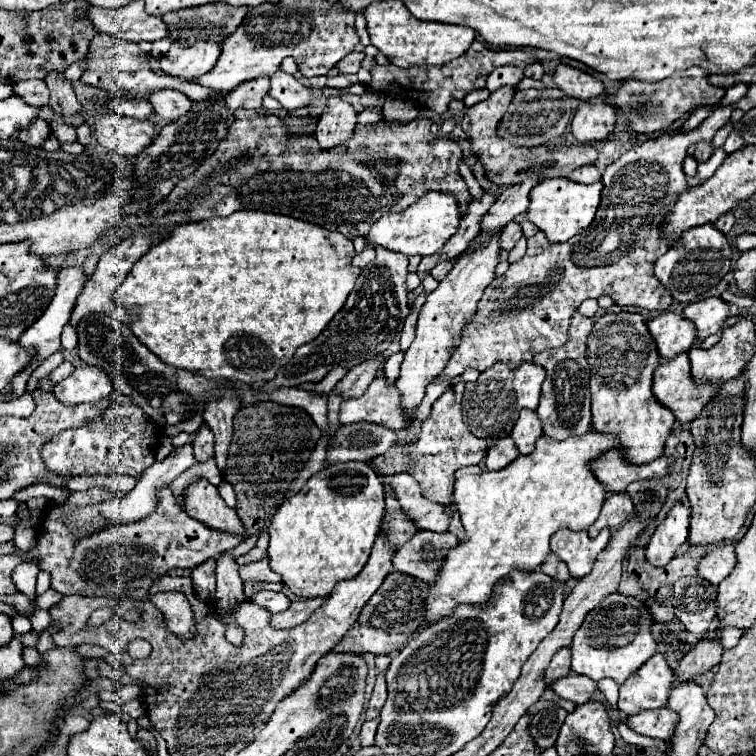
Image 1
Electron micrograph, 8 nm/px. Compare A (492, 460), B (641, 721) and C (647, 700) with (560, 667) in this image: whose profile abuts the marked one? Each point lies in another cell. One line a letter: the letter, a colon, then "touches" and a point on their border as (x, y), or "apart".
A: apart
B: apart
C: apart

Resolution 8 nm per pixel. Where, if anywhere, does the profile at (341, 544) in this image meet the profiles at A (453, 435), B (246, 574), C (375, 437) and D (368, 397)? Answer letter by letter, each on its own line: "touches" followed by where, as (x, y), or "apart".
A: touches (376, 473)
B: touches (273, 569)
C: touches (349, 461)
D: apart

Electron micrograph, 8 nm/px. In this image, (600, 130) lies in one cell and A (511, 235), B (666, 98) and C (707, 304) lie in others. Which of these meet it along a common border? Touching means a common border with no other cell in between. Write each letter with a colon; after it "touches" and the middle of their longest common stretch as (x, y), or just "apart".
A: apart
B: touches (608, 102)
C: apart

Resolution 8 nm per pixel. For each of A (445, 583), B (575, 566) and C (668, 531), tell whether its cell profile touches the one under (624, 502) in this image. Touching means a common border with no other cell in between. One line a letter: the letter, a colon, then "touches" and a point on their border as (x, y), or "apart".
A: touches (599, 513)
B: touches (599, 532)
C: apart

